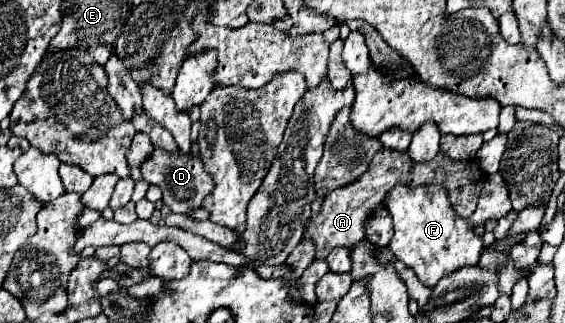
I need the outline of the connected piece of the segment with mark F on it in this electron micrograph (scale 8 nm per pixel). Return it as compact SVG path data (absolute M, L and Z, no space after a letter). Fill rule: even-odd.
M395 185L385 197L385 209L393 217L395 235L389 241L389 249L399 261L409 265L423 285L435 287L445 273L453 273L465 265L477 265L483 241L475 235L469 219L463 219L451 207L445 187L441 185Z

